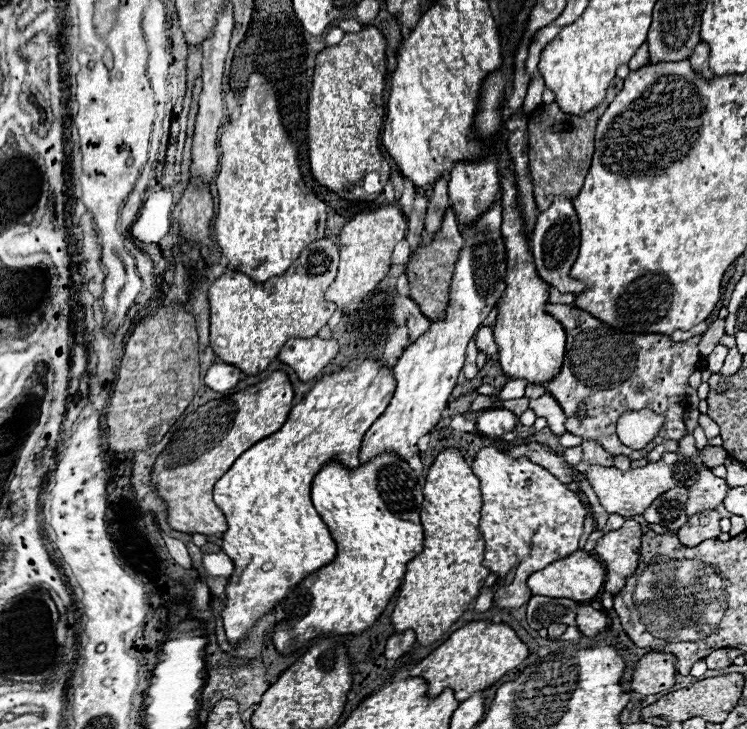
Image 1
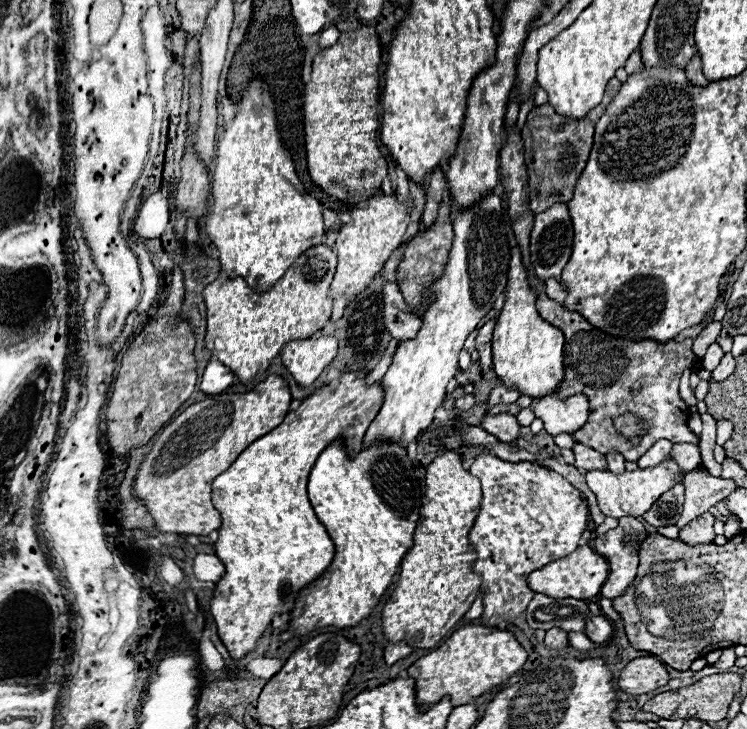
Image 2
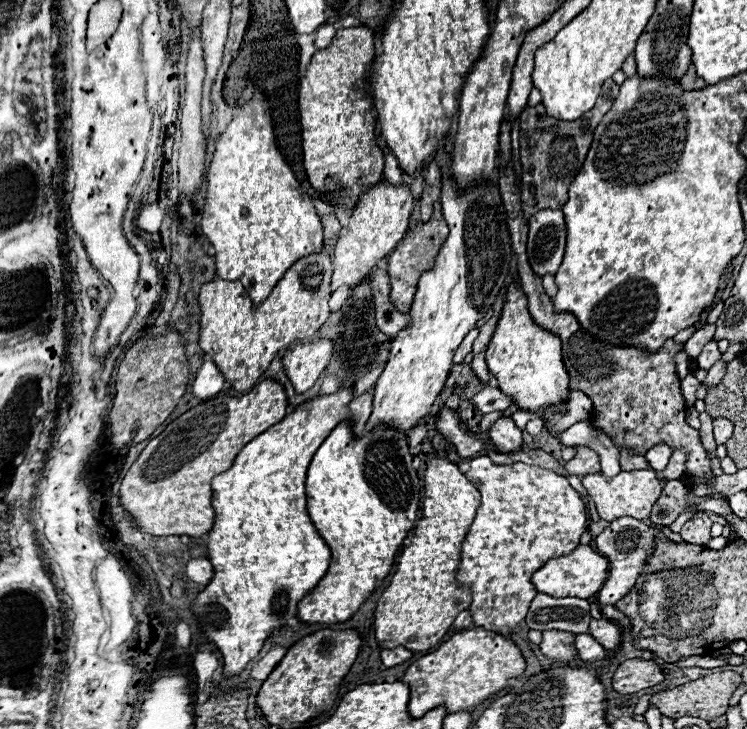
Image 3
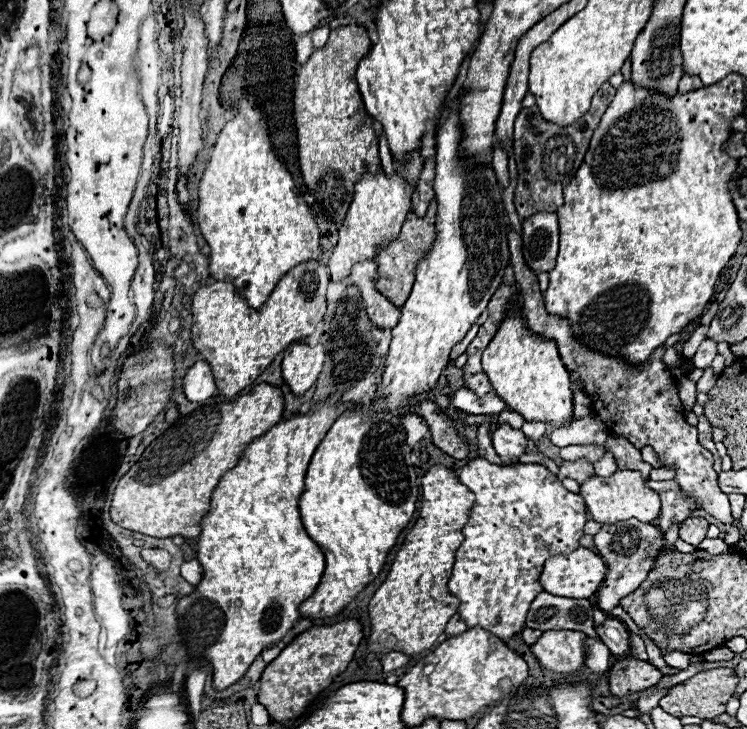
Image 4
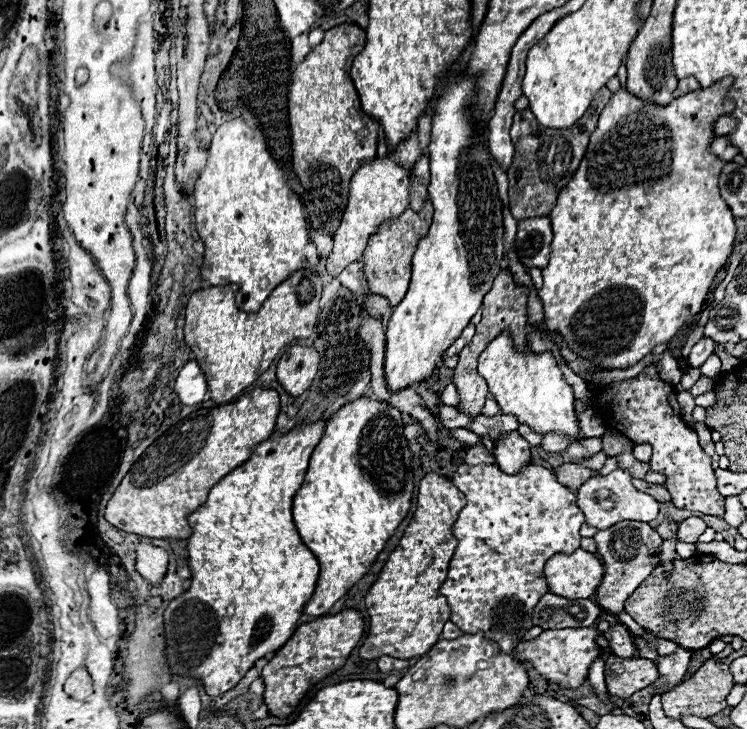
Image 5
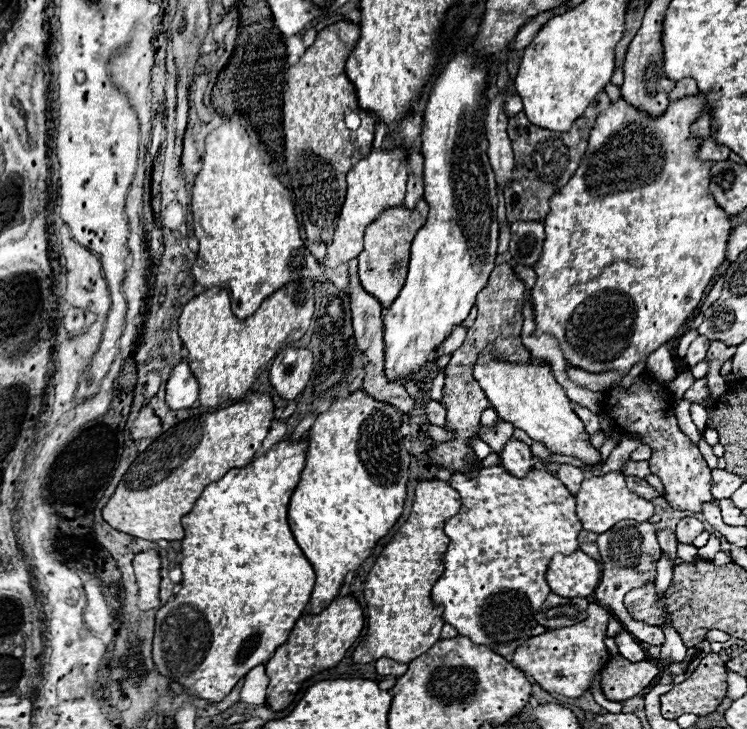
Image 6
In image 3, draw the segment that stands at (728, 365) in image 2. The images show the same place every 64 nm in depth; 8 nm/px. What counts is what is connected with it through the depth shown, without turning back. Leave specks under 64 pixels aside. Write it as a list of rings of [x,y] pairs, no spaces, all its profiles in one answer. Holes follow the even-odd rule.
[[[716,362],[716,364],[708,370],[708,374],[706,374],[706,378],[704,378],[702,384],[704,384],[706,388],[712,386],[712,384],[718,384],[718,382],[722,380],[724,372],[726,372],[726,364],[724,364],[724,362]]]

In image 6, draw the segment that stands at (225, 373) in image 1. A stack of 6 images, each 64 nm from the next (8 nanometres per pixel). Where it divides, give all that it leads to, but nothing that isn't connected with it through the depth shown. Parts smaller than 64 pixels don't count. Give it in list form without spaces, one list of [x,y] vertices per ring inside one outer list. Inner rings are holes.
[[[186,360],[172,366],[170,376],[166,380],[166,404],[170,410],[184,410],[192,408],[198,398],[198,384],[192,376]]]

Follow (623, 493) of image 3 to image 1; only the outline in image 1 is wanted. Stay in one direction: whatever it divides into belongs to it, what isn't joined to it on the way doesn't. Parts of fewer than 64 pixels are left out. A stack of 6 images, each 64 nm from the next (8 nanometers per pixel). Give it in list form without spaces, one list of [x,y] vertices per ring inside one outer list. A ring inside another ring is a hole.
[[[664,454],[662,460],[654,464],[646,464],[642,468],[634,468],[626,472],[620,472],[616,468],[606,468],[606,466],[590,466],[590,470],[586,472],[586,478],[590,486],[594,488],[594,492],[598,494],[598,500],[608,514],[632,518],[632,516],[644,514],[644,510],[660,494],[668,492],[670,488],[688,486],[688,480],[692,480],[692,474],[696,474],[696,466],[692,466],[690,462],[684,462],[684,458],[678,454]]]

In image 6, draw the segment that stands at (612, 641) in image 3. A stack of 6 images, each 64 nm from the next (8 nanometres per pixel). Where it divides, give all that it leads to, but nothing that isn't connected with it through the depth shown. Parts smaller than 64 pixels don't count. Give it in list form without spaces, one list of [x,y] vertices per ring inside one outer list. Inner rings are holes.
[[[622,630],[614,640],[616,640],[616,644],[618,644],[620,654],[622,654],[626,660],[630,660],[630,662],[648,660],[648,654],[642,650],[642,646],[638,644],[638,640],[636,640],[630,632]]]

